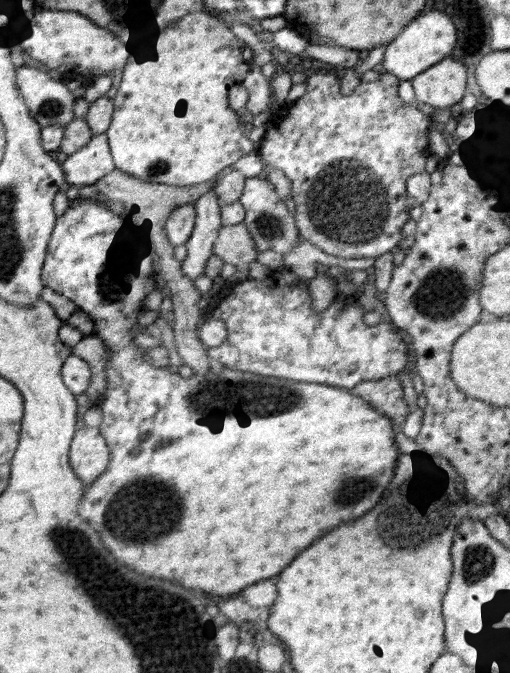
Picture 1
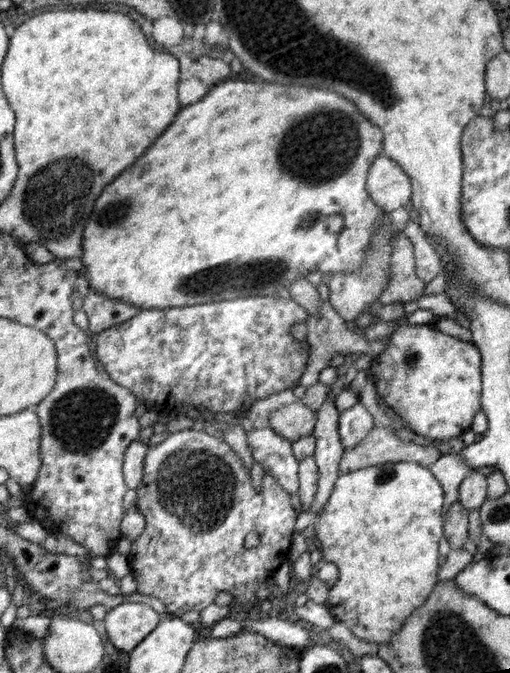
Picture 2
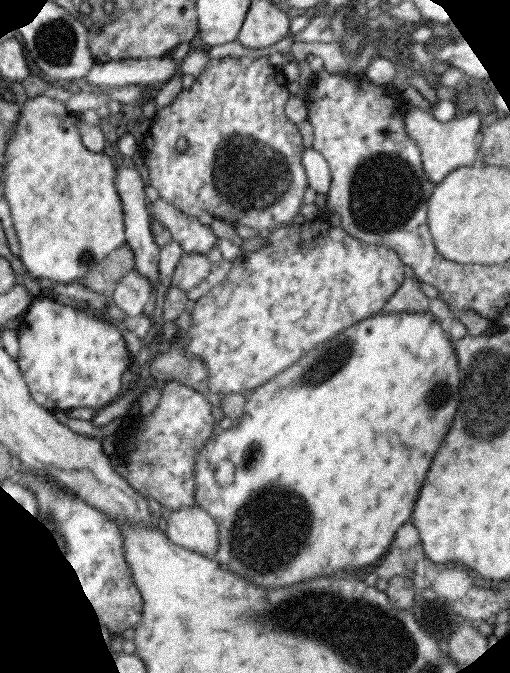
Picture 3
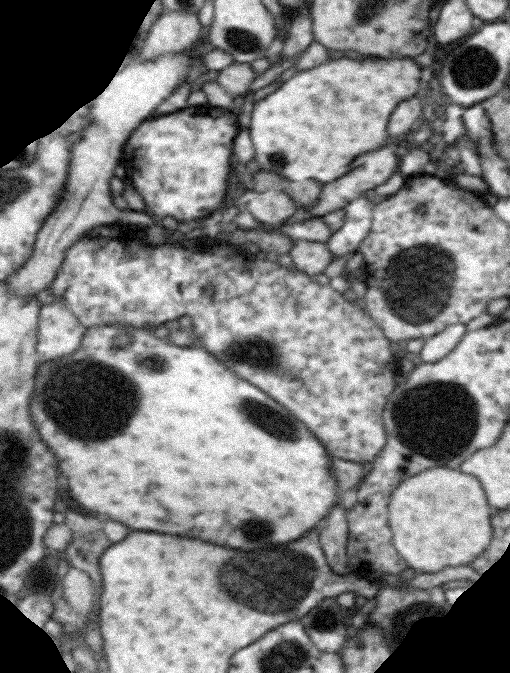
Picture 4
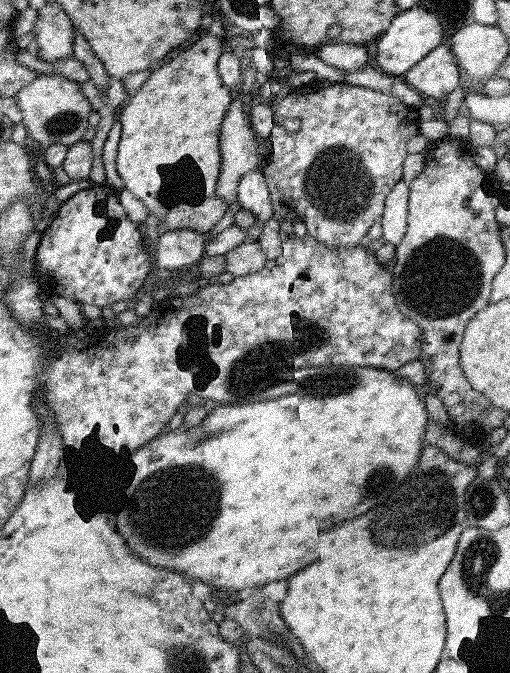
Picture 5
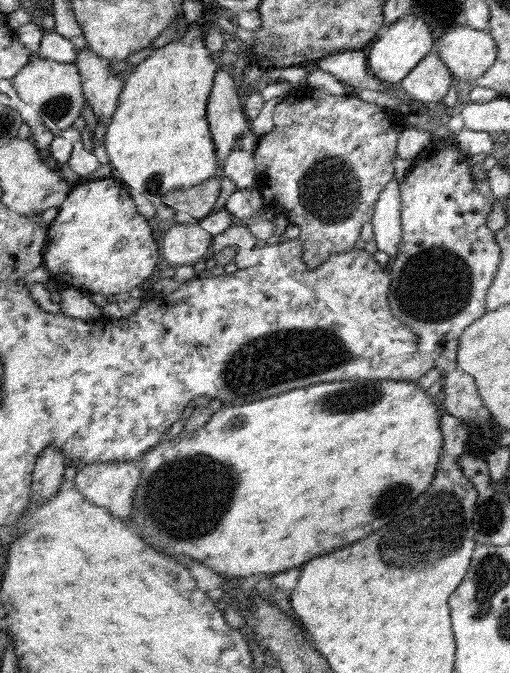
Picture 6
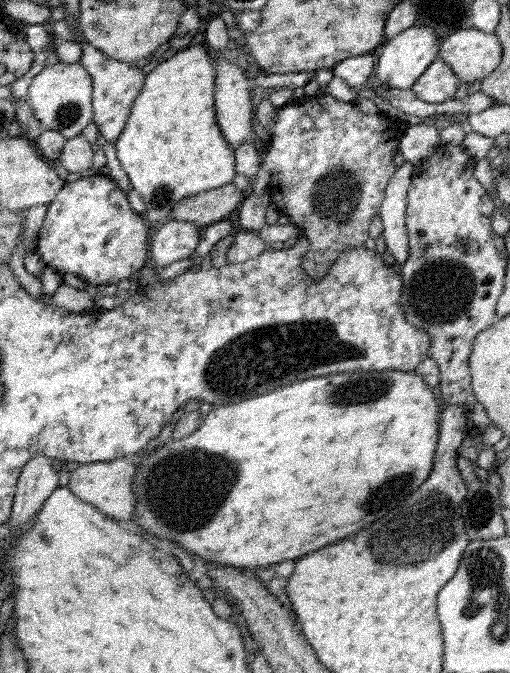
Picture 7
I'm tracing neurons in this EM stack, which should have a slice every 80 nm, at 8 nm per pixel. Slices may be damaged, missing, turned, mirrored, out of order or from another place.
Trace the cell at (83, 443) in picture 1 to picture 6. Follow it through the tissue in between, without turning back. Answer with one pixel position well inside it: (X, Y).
(113, 485)

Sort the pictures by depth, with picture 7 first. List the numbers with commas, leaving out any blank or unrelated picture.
7, 6, 5, 4, 3, 2, 1

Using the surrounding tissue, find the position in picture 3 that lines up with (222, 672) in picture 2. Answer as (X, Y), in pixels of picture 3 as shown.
(160, 13)

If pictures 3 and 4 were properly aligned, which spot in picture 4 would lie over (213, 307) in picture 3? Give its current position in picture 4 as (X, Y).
(280, 285)

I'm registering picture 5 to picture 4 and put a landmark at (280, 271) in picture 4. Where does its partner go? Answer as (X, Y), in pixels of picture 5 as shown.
(230, 290)

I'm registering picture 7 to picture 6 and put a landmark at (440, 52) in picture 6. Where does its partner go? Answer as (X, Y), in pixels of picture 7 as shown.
(449, 57)

